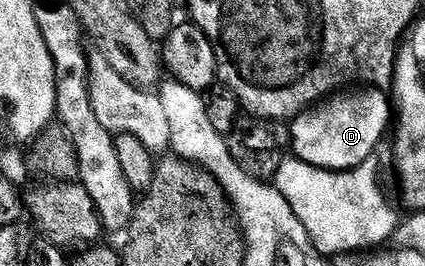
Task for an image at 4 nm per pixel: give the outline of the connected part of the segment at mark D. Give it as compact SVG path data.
M364 88L361 94L338 96L338 110L327 110L324 106L322 126L316 126L316 142L314 138L300 138L300 146L294 151L295 157L320 170L333 172L352 172L360 166L380 146L384 133L389 133L388 121L394 118L394 110L390 98L383 89Z

